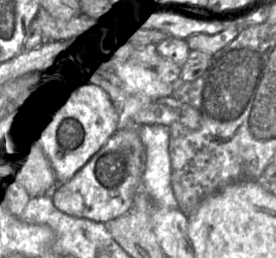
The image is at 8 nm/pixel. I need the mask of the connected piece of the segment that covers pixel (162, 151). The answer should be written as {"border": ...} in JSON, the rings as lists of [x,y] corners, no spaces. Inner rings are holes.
{"border":[[[144,124],[139,126],[139,135],[146,150],[143,184],[147,193],[157,205],[179,209],[171,184],[169,126]]]}

